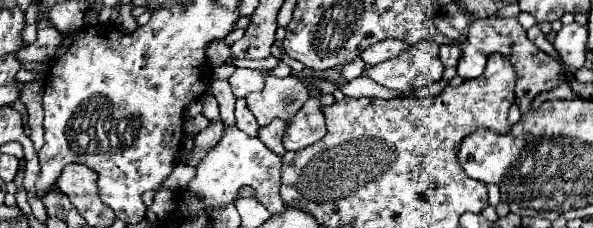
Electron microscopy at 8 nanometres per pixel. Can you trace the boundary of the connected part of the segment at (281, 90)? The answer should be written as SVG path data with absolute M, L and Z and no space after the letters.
M268 77L266 87L260 93L248 93L246 103L254 113L258 125L268 125L272 119L292 119L296 111L306 103L308 89L296 77Z

